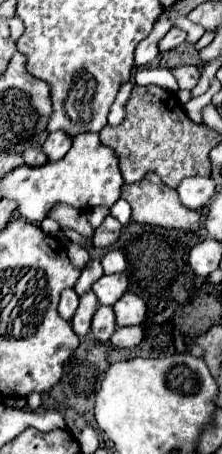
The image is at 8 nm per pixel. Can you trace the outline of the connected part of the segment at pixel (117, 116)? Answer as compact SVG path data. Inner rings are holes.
M126 81L120 87L120 91L118 91L118 95L116 95L116 99L114 99L112 107L110 107L110 113L108 113L108 125L118 125L118 123L124 121L126 103L128 103L128 99L132 95L132 89L134 89L134 83L130 83L130 81Z

